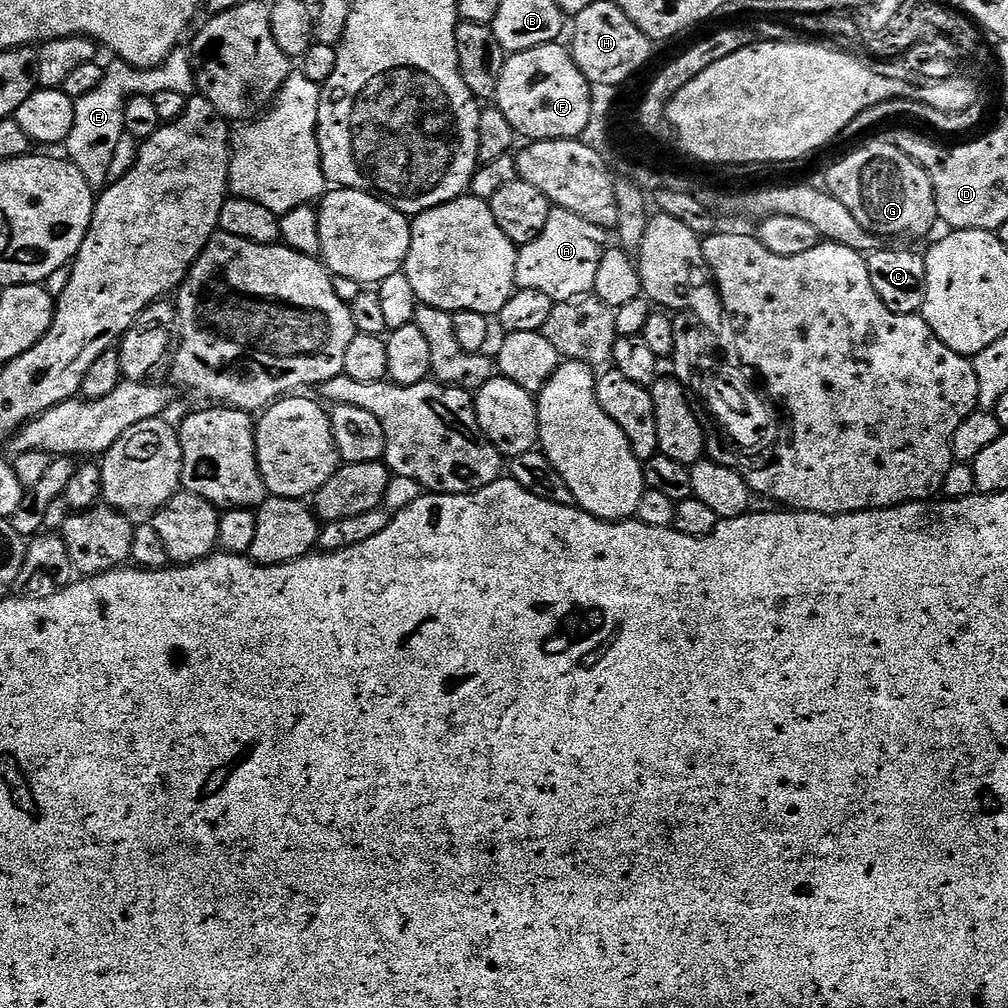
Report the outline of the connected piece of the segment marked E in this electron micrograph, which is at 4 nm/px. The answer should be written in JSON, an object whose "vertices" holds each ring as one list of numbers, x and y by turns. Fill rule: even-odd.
{"vertices":[[121,60,114,63,105,69,102,82,94,90,75,99,74,127,64,143,67,159,82,171,82,176,94,190,103,189,109,183,114,150,126,134,125,102,132,96,148,96,146,69,135,68]]}

